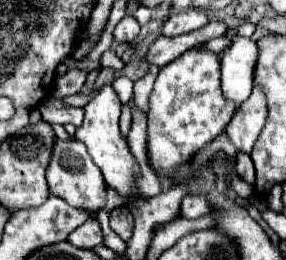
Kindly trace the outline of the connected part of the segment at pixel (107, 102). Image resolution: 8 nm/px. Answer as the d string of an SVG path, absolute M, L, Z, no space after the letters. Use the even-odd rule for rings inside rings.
M111 86L99 88L97 96L85 106L85 120L77 128L75 138L87 146L87 152L93 158L93 162L101 168L107 186L113 188L123 198L123 204L131 208L143 200L143 196L137 190L137 176L141 172L139 172L139 164L133 156L127 140L123 138L123 134L119 130L119 114L121 114L121 102L119 102L115 90Z

